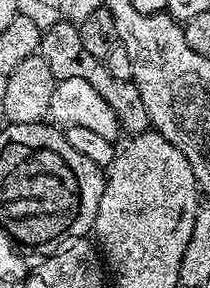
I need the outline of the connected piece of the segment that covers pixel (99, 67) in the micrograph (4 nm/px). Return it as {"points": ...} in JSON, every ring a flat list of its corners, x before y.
{"points":[[59,21,42,29,37,52,45,58,45,62,49,62,49,68,53,70,56,81,65,78,85,78,85,82,89,82,89,86,93,86,93,90,97,90,97,94,101,94,101,98,105,98,105,102,113,106,113,114,117,114,120,129,124,133,138,134,151,128,151,119,145,110,145,102,141,102,141,94,137,90,135,81,113,78,113,74,109,74,107,65,102,59,93,57,82,48,78,23]]}

